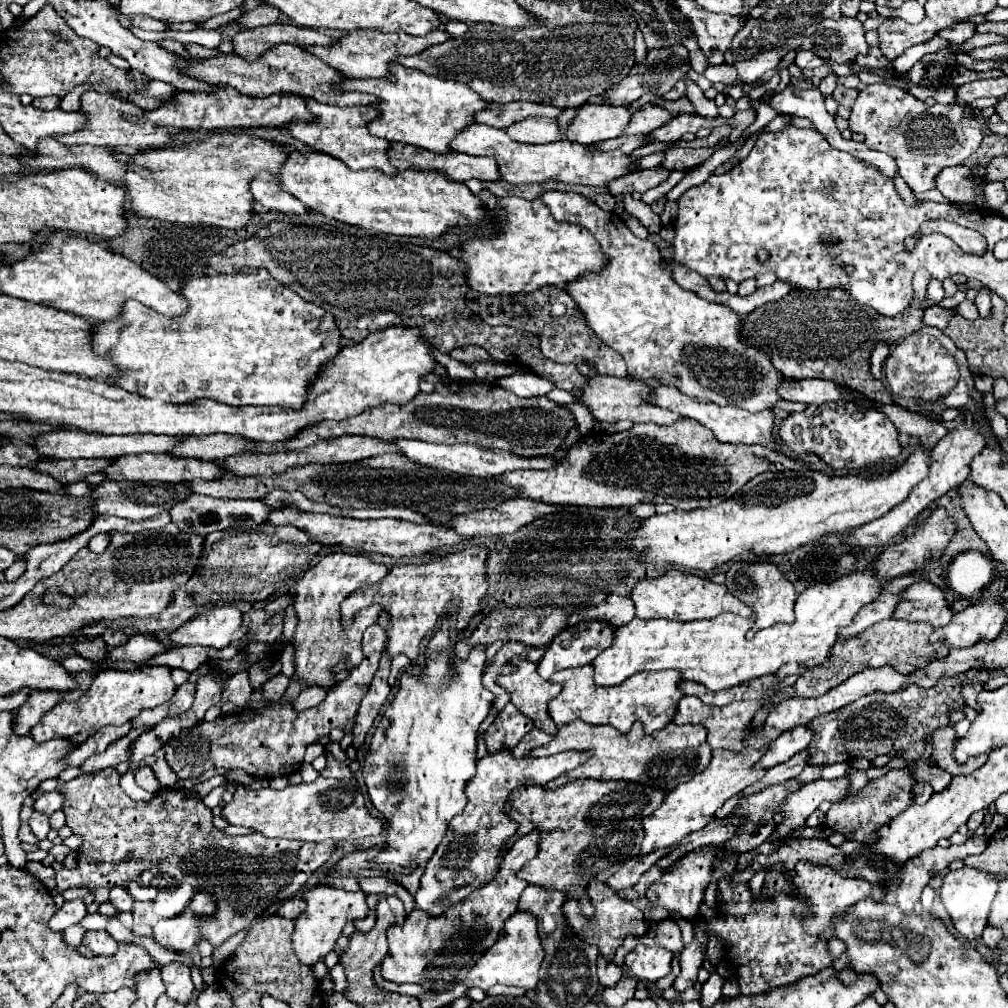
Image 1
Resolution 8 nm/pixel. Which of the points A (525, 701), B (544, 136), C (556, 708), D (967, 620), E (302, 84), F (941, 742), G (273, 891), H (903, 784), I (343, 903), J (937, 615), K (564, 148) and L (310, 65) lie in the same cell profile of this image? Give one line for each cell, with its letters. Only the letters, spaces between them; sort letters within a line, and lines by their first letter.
A
B
C
D
E L
F
G
H
I
J
K

